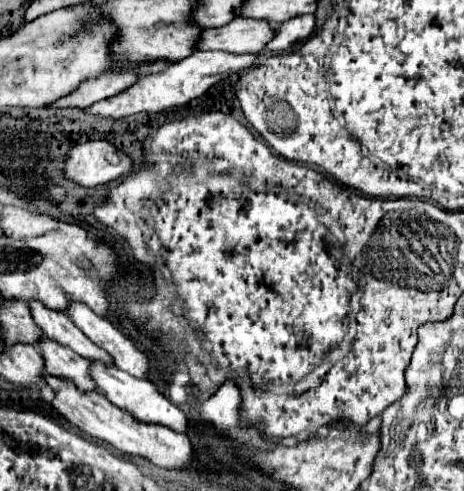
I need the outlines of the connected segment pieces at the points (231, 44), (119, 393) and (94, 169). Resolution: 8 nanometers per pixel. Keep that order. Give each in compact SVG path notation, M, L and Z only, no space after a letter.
M235 17L229 25L201 31L195 49L197 51L225 51L225 53L259 53L265 41L273 37L273 29L265 21L245 21Z
M89 359L89 373L91 373L91 379L95 381L97 389L109 399L113 401L117 407L121 409L127 409L131 411L139 421L145 421L145 423L159 423L159 425L165 425L165 427L171 427L173 431L177 433L187 433L187 417L183 415L183 411L179 407L175 407L169 399L165 399L157 387L153 383L149 383L147 379L139 379L139 377L133 377L113 365L107 365L103 361L95 361L95 359Z
M85 141L69 149L61 175L81 187L97 187L133 169L131 159L109 141Z

